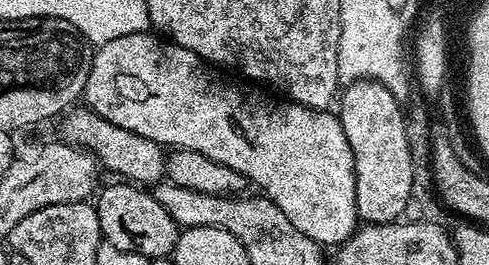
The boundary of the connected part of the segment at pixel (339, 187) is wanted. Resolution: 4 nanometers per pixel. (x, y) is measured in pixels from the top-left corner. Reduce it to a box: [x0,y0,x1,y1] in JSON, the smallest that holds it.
[84,30,360,245]

